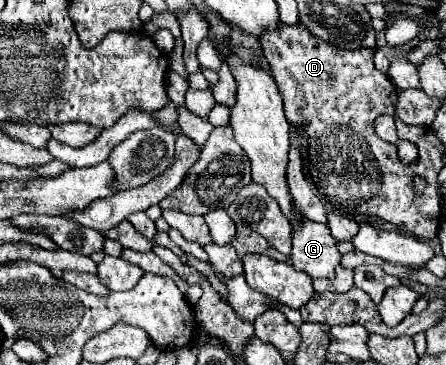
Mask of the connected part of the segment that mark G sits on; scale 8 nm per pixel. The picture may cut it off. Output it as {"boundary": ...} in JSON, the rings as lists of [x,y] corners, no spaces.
{"boundary":[[[316,222],[300,224],[292,234],[292,266],[300,272],[306,272],[310,278],[332,278],[336,266],[340,264],[342,254],[336,248],[336,240],[330,234],[330,228]]]}

